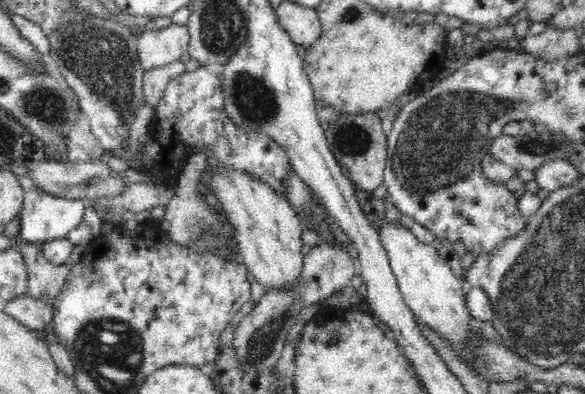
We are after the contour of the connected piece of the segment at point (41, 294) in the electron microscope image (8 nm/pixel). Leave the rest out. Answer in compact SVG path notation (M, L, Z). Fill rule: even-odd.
M19 242L19 251L22 253L28 274L27 296L53 304L64 288L73 265L52 265L45 259L43 250L38 249L34 243Z

